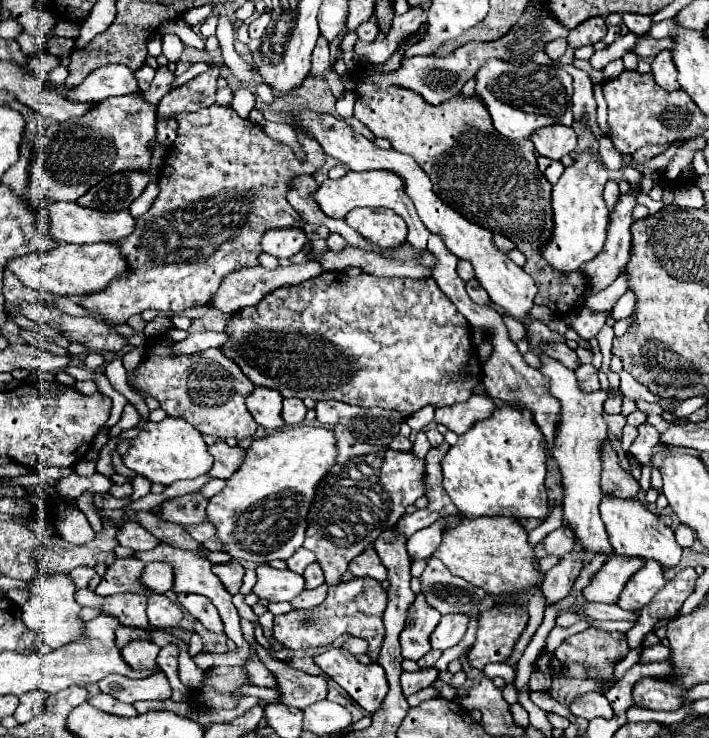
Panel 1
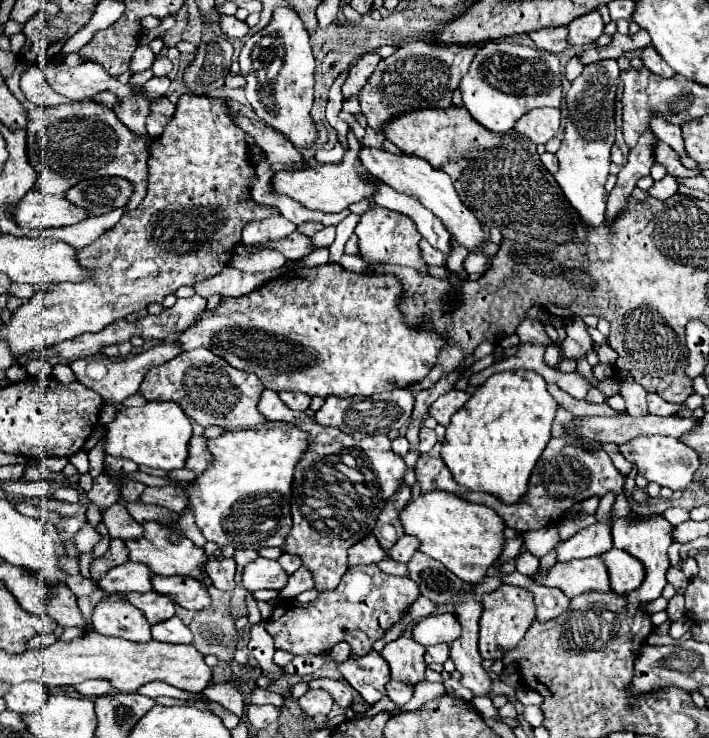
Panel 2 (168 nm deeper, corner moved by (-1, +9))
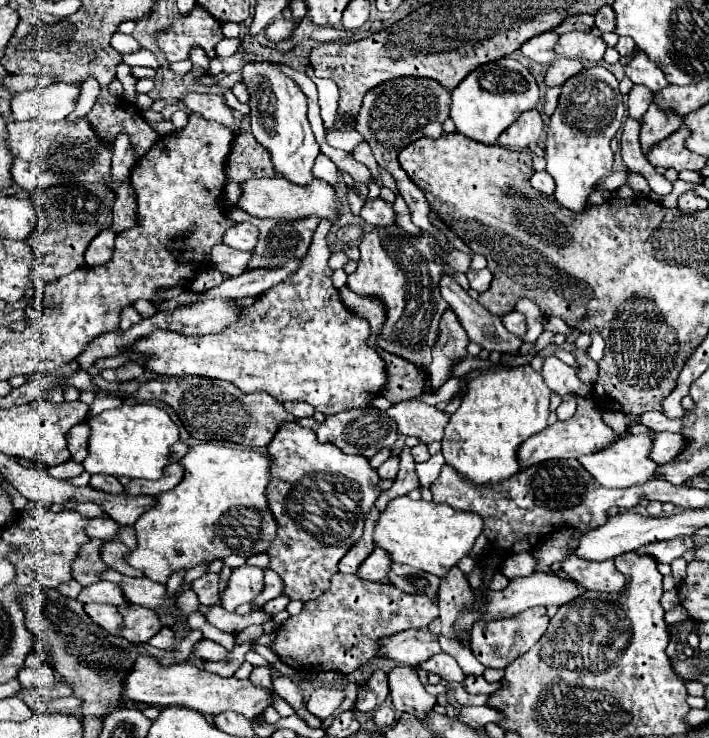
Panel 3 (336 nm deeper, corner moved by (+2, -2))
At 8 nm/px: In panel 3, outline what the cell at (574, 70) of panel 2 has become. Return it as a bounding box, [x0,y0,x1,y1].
[543,86,561,116]

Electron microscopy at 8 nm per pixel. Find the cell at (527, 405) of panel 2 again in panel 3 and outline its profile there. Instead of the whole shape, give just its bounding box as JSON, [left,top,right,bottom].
[441,366,551,484]

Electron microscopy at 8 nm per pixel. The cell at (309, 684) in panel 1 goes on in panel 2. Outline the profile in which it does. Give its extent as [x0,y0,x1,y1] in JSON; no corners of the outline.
[308,677,352,707]

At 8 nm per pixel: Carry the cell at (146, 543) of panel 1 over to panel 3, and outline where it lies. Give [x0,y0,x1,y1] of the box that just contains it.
[87,518,119,540]

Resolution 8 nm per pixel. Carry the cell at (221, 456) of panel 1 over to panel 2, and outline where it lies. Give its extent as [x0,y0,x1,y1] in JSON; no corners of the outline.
[170,435,214,481]

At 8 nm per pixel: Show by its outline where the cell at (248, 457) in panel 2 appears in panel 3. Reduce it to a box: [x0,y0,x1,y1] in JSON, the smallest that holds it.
[123,442,277,584]

